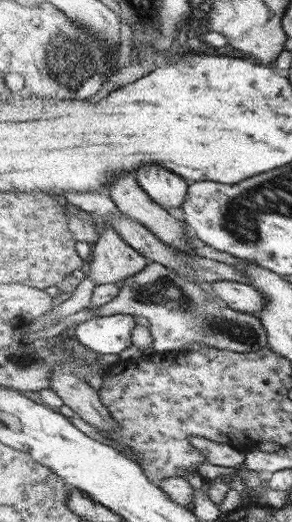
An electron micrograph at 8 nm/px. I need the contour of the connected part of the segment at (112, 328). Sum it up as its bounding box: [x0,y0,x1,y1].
[77,314,138,355]

